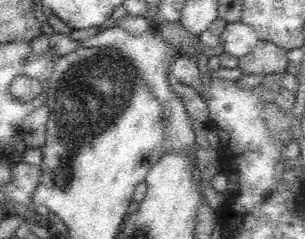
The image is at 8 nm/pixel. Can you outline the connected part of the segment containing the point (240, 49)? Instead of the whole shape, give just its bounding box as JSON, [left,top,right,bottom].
[220,21,258,58]

